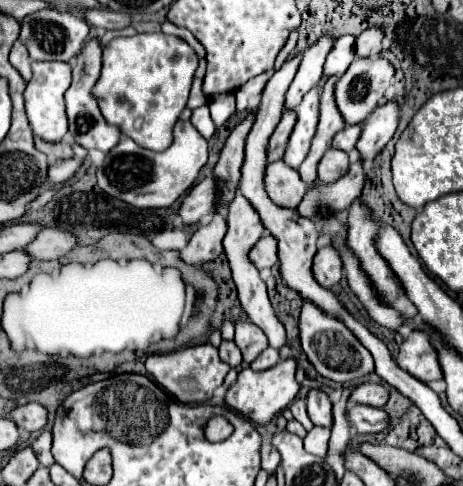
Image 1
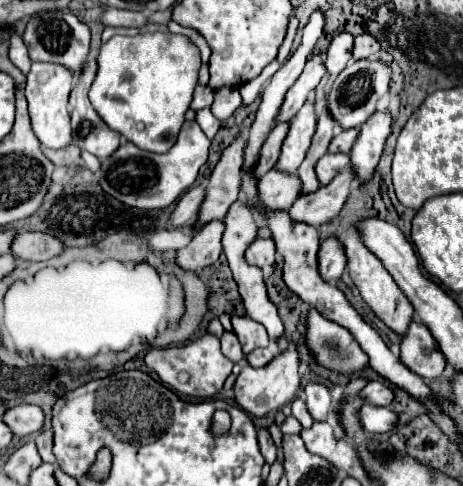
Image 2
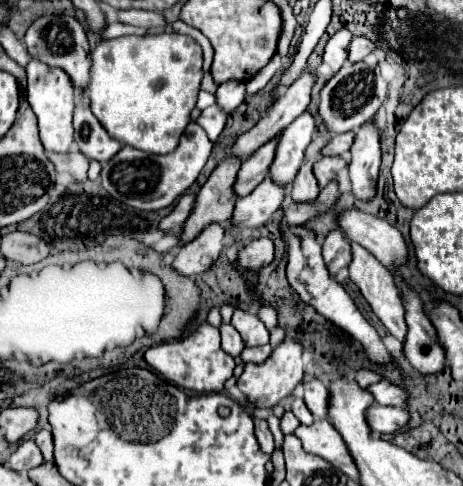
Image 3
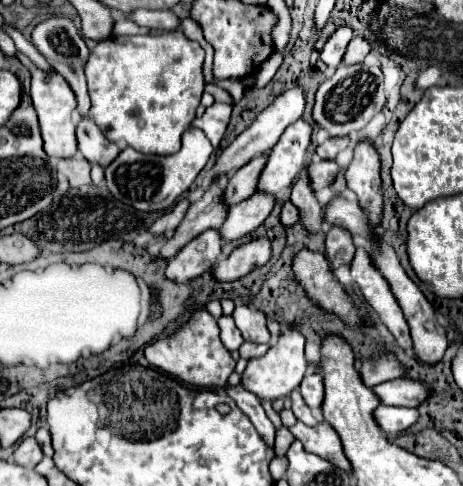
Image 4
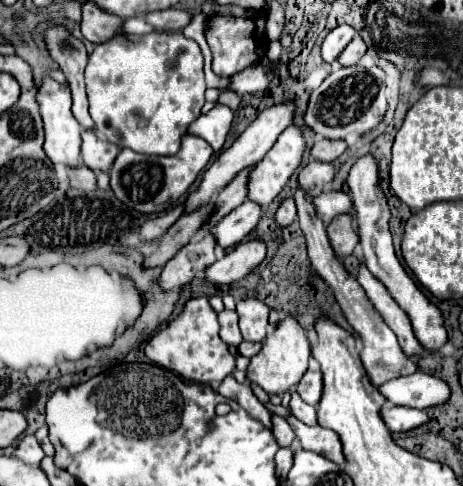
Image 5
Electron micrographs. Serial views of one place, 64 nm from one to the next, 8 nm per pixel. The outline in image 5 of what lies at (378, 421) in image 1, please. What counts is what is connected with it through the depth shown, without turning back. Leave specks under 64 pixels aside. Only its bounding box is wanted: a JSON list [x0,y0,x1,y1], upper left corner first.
[380,406,428,432]

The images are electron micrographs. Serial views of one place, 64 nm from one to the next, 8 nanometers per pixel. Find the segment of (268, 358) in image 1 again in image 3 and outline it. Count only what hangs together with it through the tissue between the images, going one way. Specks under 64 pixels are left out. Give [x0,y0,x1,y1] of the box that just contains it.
[242,344,272,364]

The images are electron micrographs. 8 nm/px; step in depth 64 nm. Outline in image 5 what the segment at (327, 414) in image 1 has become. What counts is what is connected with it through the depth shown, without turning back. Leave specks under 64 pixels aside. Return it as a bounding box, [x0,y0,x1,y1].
[298,368,322,408]

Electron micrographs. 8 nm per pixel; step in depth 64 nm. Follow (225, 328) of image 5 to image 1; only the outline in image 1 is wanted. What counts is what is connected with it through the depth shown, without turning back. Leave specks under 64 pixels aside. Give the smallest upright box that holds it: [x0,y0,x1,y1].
[220,342,242,368]

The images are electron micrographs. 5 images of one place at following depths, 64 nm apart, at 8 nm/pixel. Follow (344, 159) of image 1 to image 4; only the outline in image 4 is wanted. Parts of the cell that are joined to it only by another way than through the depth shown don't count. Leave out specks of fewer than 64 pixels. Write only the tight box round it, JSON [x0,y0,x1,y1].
[308,158,338,192]

